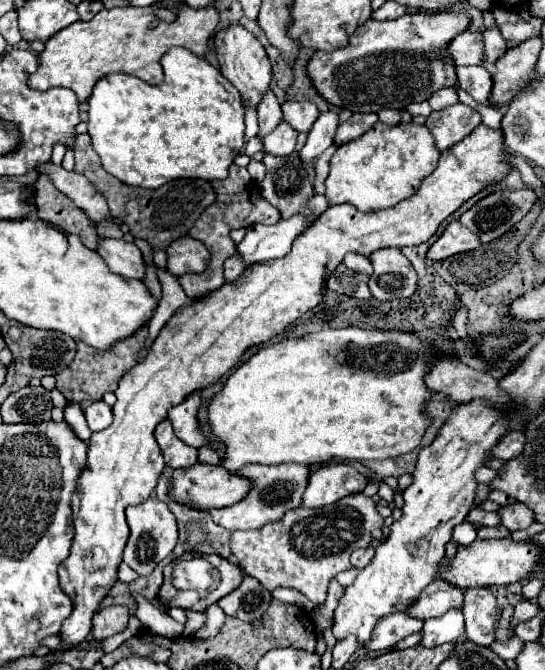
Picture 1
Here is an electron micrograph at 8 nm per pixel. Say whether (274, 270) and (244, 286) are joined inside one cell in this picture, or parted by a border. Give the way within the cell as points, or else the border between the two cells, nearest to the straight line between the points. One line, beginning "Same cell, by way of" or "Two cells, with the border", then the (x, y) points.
Same cell, by way of (261, 286)

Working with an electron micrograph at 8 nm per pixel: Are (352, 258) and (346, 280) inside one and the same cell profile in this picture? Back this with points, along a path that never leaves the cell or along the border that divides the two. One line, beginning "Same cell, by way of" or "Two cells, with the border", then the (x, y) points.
Two cells, with the border (343, 262), (350, 270), (356, 271), (358, 274), (365, 274), (370, 276)

